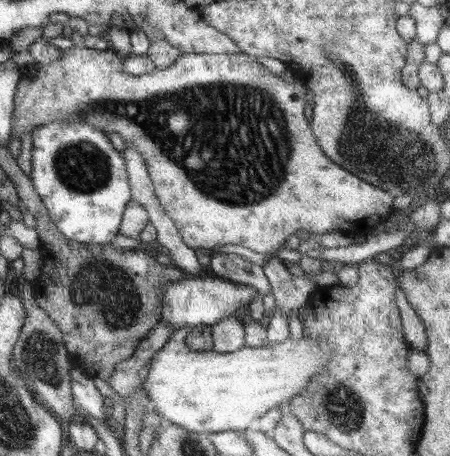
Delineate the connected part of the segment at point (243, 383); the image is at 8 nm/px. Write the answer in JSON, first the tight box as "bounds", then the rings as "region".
{"bounds":[142,326,332,433],"region":[[[185,326],[174,331],[168,344],[160,349],[150,362],[142,389],[151,401],[151,409],[161,416],[161,419],[195,433],[243,431],[249,428],[255,419],[263,417],[273,408],[286,406],[292,397],[307,389],[309,381],[324,369],[325,363],[332,357],[325,340],[310,338],[305,333],[300,339],[289,337],[281,343],[269,343],[263,347],[243,346],[233,353],[193,351],[184,341],[191,330],[192,328]]]}

